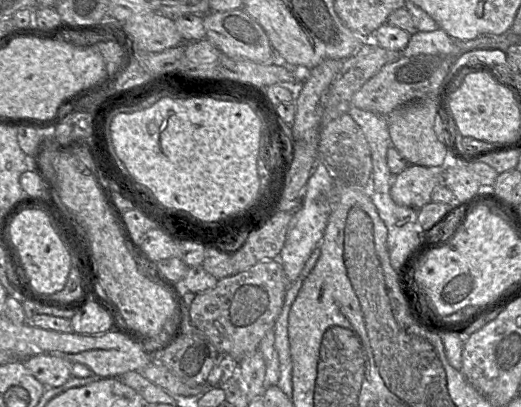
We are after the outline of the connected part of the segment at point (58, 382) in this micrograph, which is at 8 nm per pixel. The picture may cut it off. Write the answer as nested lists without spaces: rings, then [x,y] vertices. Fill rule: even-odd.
[[[49,354],[31,356],[24,365],[45,387],[59,387],[72,377],[72,363]]]

